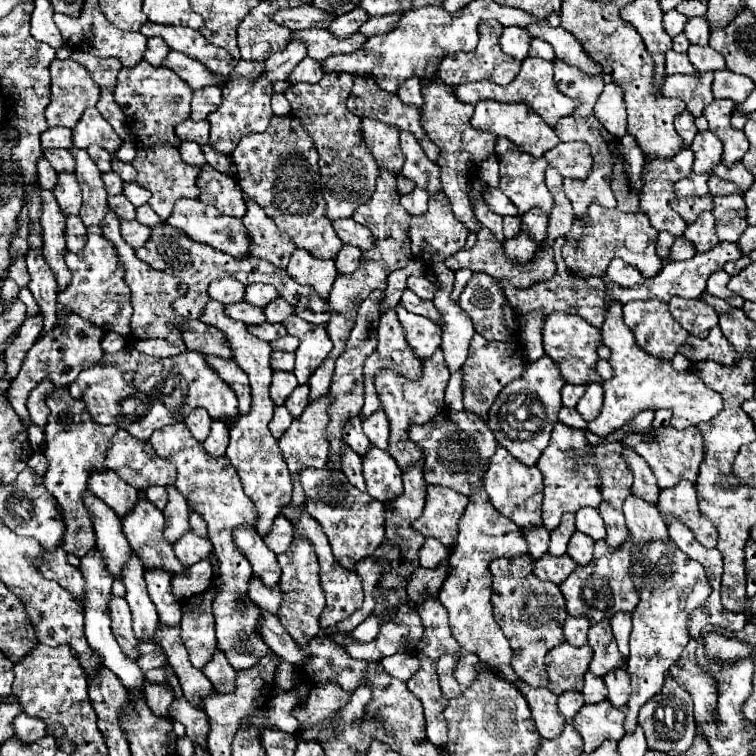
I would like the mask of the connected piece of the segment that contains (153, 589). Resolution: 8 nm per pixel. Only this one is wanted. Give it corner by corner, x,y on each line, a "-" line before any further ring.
148,569
144,573
144,579
148,585
150,599
158,609
160,623
166,627
178,627
182,619
182,605
172,593
172,587
170,587
172,575
164,569

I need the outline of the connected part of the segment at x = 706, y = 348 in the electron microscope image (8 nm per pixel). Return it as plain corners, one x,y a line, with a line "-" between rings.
720,327
710,329
710,335
706,339
698,339
690,335
686,345
680,347
680,353
690,361
712,359
716,363
728,363
728,365
734,365
734,357
736,357
732,345
724,339

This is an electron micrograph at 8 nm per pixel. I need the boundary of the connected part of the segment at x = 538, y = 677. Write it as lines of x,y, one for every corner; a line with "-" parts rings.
512,557
512,559
496,559
490,563
492,573
492,607
494,619
502,627
510,647
514,651
512,667
520,679
534,687
544,687
548,683
544,657
546,653
564,641
562,625
568,615
564,597
556,583
540,581
532,575
532,559

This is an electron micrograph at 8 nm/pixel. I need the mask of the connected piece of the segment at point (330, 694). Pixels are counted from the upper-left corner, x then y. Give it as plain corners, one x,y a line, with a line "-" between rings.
326,683
326,685
316,685
312,687
312,693
310,693
310,699
308,699
308,707
304,705
304,709
300,709
298,713
294,713
294,717
300,721
300,723
306,723
306,725
314,725
318,721
324,721
326,717
332,715
332,709
340,709
348,703
350,695
344,693
338,685
334,683

